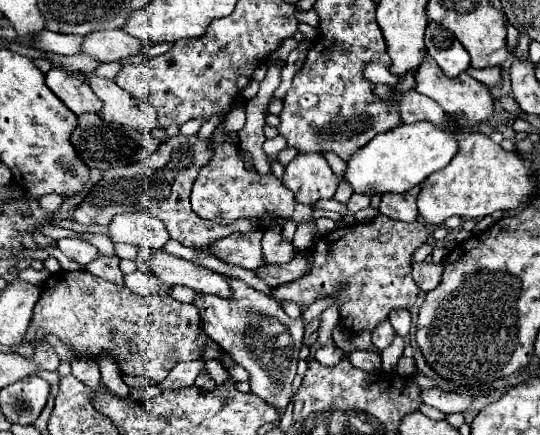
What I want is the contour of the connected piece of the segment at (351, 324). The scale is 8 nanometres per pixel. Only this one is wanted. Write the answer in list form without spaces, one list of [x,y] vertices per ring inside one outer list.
[[[378,214],[372,222],[366,224],[350,224],[332,230],[330,234],[322,236],[314,248],[310,250],[308,256],[312,256],[312,272],[304,276],[304,280],[296,280],[292,284],[284,284],[284,288],[274,288],[274,300],[290,300],[296,302],[304,308],[312,304],[318,298],[326,298],[330,294],[338,292],[340,284],[346,284],[348,288],[344,292],[338,292],[336,300],[340,304],[340,316],[342,316],[342,326],[350,332],[362,332],[362,330],[372,330],[380,320],[386,320],[392,310],[400,308],[410,308],[416,302],[418,288],[416,282],[412,280],[410,268],[412,268],[412,254],[418,246],[426,244],[428,232],[424,224],[420,222],[400,222],[400,220],[390,220],[384,214]]]

